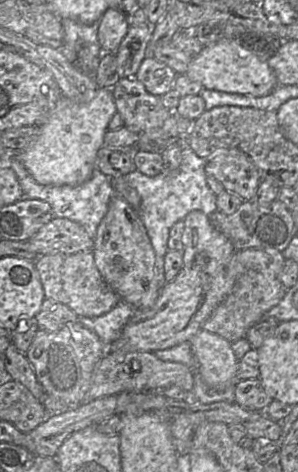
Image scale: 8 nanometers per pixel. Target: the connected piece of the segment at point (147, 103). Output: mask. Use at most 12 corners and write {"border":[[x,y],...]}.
{"border":[[135,77],[111,90],[138,150],[162,153],[185,145],[162,128],[173,111]]}

